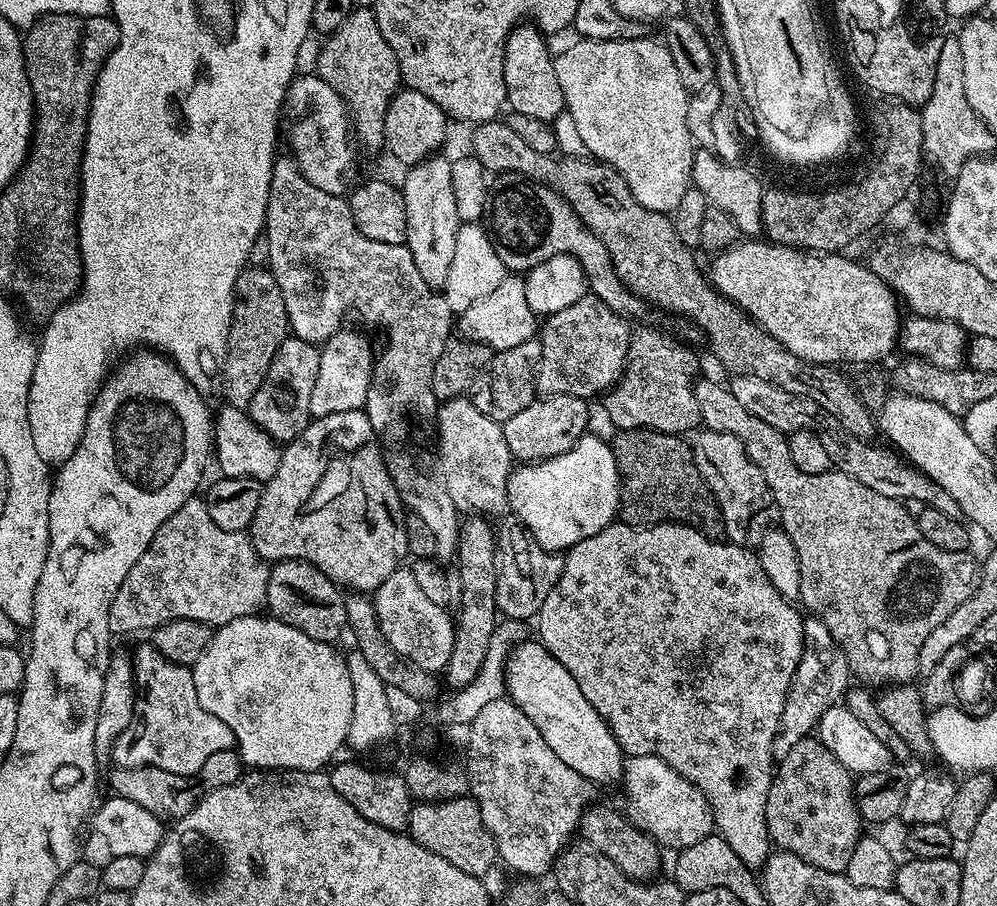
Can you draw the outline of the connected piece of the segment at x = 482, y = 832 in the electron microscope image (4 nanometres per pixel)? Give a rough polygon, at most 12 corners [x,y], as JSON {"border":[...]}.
{"border":[[468,794],[413,803],[406,832],[471,876],[498,860]]}

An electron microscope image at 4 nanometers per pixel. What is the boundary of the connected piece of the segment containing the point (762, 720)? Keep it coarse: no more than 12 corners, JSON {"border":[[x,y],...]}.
{"border":[[613,522],[538,617],[753,870],[805,617],[755,551]]}

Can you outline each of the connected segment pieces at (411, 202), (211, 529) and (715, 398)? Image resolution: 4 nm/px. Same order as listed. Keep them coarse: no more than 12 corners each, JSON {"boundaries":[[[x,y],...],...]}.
{"boundaries":[[[433,154],[402,183],[418,274],[443,289],[461,220],[452,160]],[[203,499],[162,522],[118,586],[120,637],[267,605],[267,563]],[[700,378],[703,427],[762,470],[797,551],[799,603],[864,686],[918,650],[981,561]]]}

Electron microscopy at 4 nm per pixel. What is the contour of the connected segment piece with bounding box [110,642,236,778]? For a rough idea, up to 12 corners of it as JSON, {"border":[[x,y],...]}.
{"border":[[132,656],[136,712],[115,767],[192,778],[235,745],[202,710],[189,665]]}

